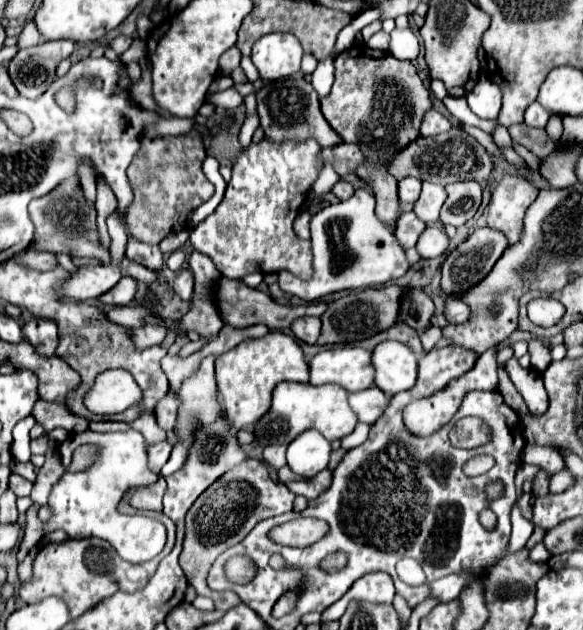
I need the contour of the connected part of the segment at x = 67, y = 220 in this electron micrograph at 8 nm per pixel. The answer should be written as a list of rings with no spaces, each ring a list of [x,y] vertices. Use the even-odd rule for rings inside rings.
[[[73,180],[61,184],[53,192],[49,192],[43,198],[37,198],[29,204],[29,216],[35,224],[35,250],[47,250],[47,252],[63,252],[69,256],[81,256],[81,258],[97,258],[103,264],[109,264],[111,256],[109,250],[101,248],[97,244],[97,226],[95,216],[97,212],[89,206],[85,206],[81,186]]]

